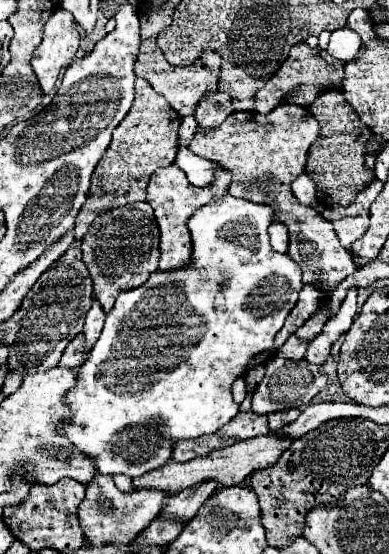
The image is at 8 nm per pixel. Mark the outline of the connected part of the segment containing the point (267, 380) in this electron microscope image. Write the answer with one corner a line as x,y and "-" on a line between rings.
271,357
271,361
267,361
267,373
261,379
261,383
255,387
253,393
253,411
267,415
271,411
281,411
281,409
291,409
291,407
303,407
309,405
311,399
325,389
327,385
327,373
323,369
323,365
315,365
309,363
307,359
285,359
285,357

